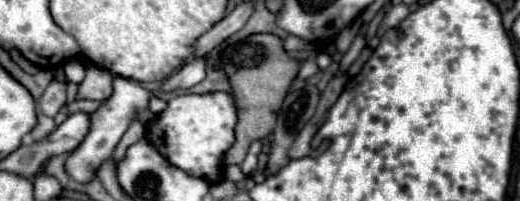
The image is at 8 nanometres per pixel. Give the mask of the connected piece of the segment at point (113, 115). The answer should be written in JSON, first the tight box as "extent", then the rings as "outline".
{"extent":[65,76,155,182],"outline":[[[117,76],[117,78],[113,80],[113,96],[111,96],[107,102],[103,102],[103,104],[91,114],[91,124],[89,124],[89,132],[87,132],[85,140],[83,140],[83,142],[69,154],[69,158],[65,160],[65,172],[67,172],[67,176],[73,178],[73,180],[77,180],[77,182],[89,182],[89,180],[95,176],[95,172],[101,168],[101,164],[103,164],[105,160],[109,160],[109,156],[111,156],[113,150],[115,150],[115,144],[117,144],[117,142],[121,140],[121,136],[125,134],[125,130],[127,130],[127,126],[129,126],[129,122],[133,120],[135,114],[141,116],[141,122],[143,122],[143,124],[147,124],[147,122],[151,122],[151,120],[155,118],[155,114],[151,114],[151,112],[149,112],[149,106],[147,106],[151,96],[153,96],[153,94],[151,94],[149,90],[141,88],[137,82]]]}

